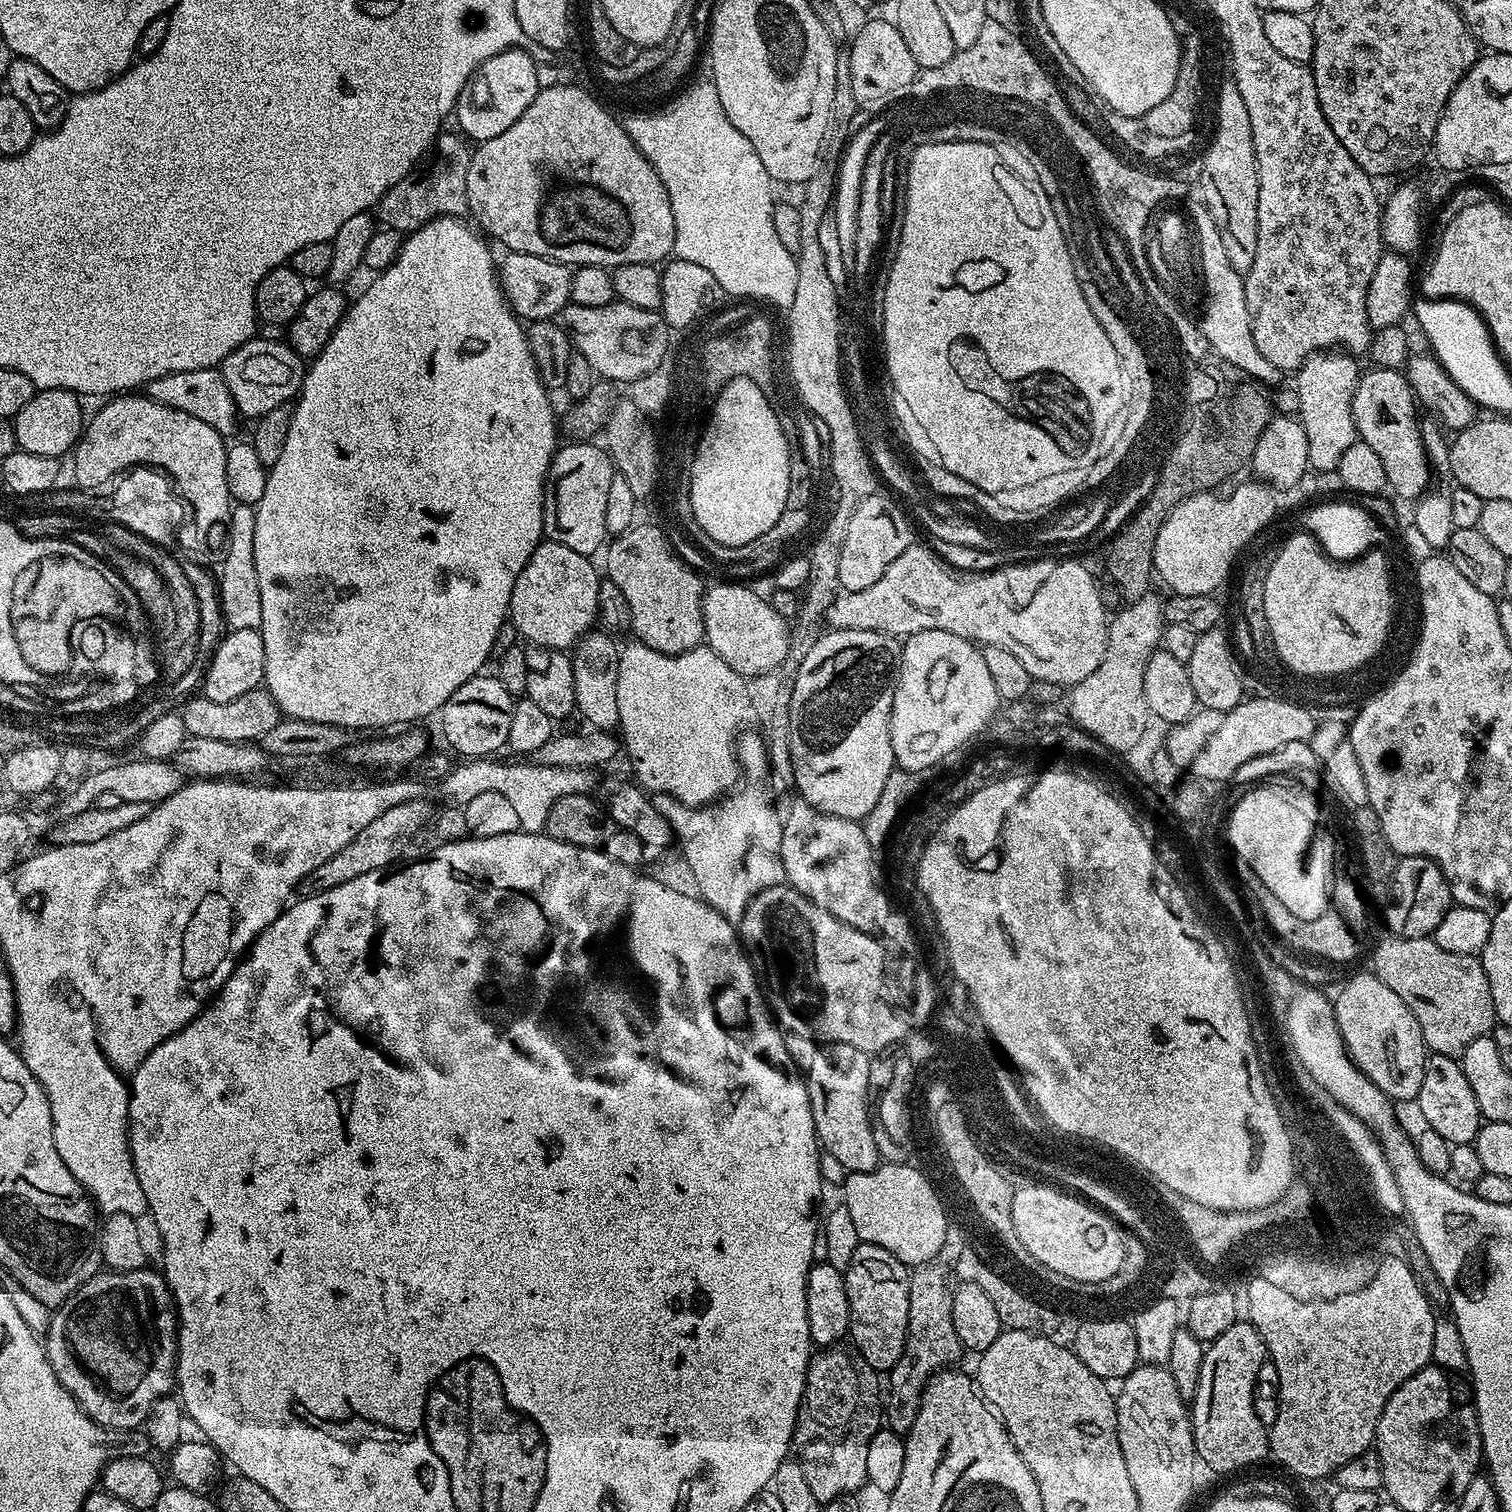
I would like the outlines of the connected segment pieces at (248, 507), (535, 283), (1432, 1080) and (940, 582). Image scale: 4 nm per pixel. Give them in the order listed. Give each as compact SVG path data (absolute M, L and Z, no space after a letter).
M236 504L227 524L228 549L218 571L220 601L224 611L224 622L229 629L259 629L262 622L262 594L258 590L258 570L254 562L254 522L256 509L251 504Z
M508 252L505 255L505 260L502 259L498 264L498 279L500 281L500 287L504 290L504 297L508 299L508 304L511 306L513 312L520 317L521 321L531 322L533 320L550 320L559 317L560 311L570 303L572 299L572 274L573 269L566 264L560 264L556 260L547 260L541 256L535 256L534 254L522 254L521 252Z
M1429 1055L1428 1064L1424 1067L1419 1104L1420 1112L1424 1115L1423 1123L1429 1128L1438 1130L1438 1134L1442 1134L1442 1138L1446 1138L1449 1144L1471 1144L1475 1141L1482 1117L1478 1098L1474 1098L1474 1090L1470 1090L1470 1082L1466 1082L1466 1074L1459 1059Z
M920 542L913 543L911 548L898 554L890 566L886 566L886 574L874 582L874 586L866 586L866 590L854 590L853 592L841 591L836 597L836 601L830 606L826 615L826 624L829 629L835 630L874 630L887 636L897 638L907 638L918 634L922 630L946 630L946 634L958 634L958 638L971 640L977 646L989 644L990 646L1002 646L1002 650L1010 650L1010 654L1015 654L1026 670L1030 670L1033 680L1050 682L1061 686L1071 686L1082 682L1089 674L1094 674L1098 670L1098 662L1102 662L1102 654L1106 654L1108 645L1108 621L1109 613L1104 613L1104 600L1100 597L1100 592L1096 589L1096 580L1079 564L1076 558L1039 558L1028 563L1008 564L1004 567L994 566L989 572L971 572L968 568L959 568L956 564L951 564L948 560L943 560L932 548L923 548Z

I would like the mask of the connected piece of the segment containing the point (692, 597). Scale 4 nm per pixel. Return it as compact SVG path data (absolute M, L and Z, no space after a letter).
M636 522L607 545L607 552L607 579L612 580L614 586L618 586L618 590L622 590L626 603L630 606L630 618L632 619L630 632L637 641L645 644L650 650L672 656L689 651L704 640L704 594L706 584L703 584L702 581L704 580L699 571L688 567L676 555L676 551L672 548L663 527L655 528L652 524Z

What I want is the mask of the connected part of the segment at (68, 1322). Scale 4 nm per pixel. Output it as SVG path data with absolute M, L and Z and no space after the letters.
M145 1266L129 1272L101 1270L80 1285L80 1289L72 1295L69 1300L65 1300L59 1308L52 1312L50 1330L43 1341L44 1352L48 1355L50 1366L62 1382L64 1389L72 1395L78 1402L78 1406L94 1422L98 1422L101 1428L114 1428L117 1430L136 1430L143 1425L147 1418L148 1411L158 1399L169 1395L176 1384L176 1353L178 1351L178 1313L172 1298L172 1291L164 1281L163 1275L159 1271L151 1272L151 1267Z

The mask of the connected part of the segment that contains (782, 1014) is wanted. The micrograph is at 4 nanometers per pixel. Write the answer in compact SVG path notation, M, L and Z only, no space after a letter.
M787 883L762 890L748 903L738 925L738 935L752 969L766 989L766 1003L784 1032L802 1034L802 1038L810 1038L820 1046L845 1044L869 1054L883 1053L888 1050L884 1048L905 1039L900 1020L892 1020L888 1006L880 1004L880 996L876 996L886 961L880 957L881 941L875 935L840 921Z

